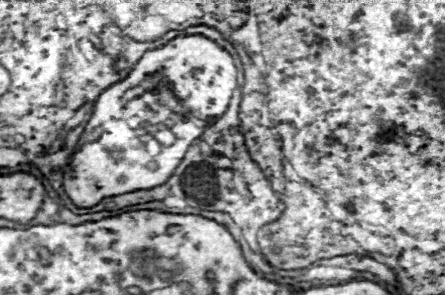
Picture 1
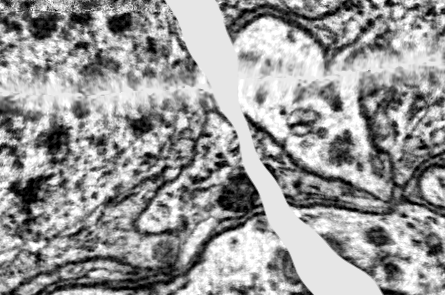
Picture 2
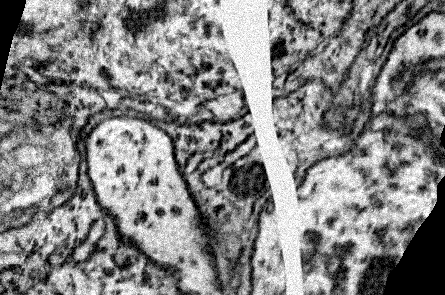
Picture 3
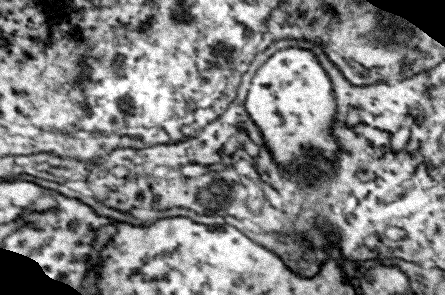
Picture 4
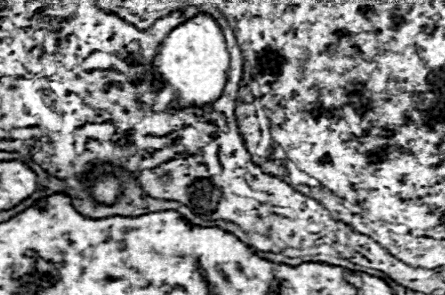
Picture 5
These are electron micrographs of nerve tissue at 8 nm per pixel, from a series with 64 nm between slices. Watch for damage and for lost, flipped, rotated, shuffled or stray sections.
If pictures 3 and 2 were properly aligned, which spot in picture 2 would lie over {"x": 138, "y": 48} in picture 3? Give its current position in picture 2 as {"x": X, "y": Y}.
{"x": 121, "y": 71}

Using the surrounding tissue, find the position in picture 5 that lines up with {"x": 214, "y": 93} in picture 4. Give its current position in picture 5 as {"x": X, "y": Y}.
{"x": 256, "y": 105}

